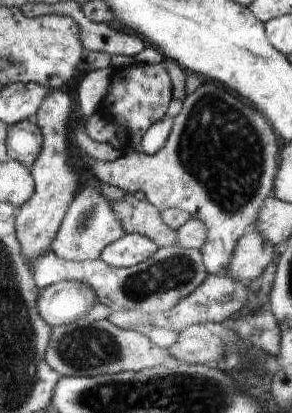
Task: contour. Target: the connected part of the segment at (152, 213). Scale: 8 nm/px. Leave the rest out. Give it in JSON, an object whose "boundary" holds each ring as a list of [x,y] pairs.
{"boundary":[[[127,193],[125,199],[121,201],[113,201],[113,211],[119,219],[119,223],[123,223],[123,229],[127,234],[141,234],[149,239],[153,239],[160,247],[169,247],[177,245],[177,229],[171,229],[169,225],[163,221],[161,211],[153,205],[149,200],[139,200],[133,193]]]}

